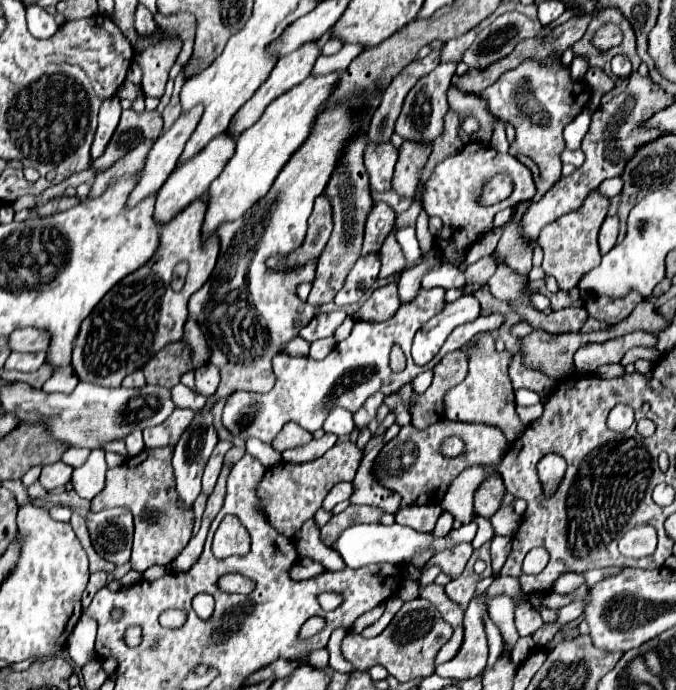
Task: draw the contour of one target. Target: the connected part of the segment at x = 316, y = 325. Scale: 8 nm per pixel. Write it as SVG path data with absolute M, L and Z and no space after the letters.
M333 310L329 314L317 314L305 328L301 328L299 336L307 342L315 342L319 338L327 338L333 336L333 332L337 330L337 326L345 320L345 312L343 310Z

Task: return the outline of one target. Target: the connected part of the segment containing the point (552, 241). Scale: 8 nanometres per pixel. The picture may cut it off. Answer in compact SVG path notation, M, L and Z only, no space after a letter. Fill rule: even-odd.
M595 188L589 192L585 202L575 212L569 212L565 216L561 216L559 220L553 220L539 234L537 244L543 248L543 272L545 272L545 276L553 276L561 290L577 288L581 276L591 272L591 268L599 266L601 254L599 254L597 234L605 220L605 218L601 218L601 212L605 212L605 216L607 216L607 210L609 210L609 198L603 196Z

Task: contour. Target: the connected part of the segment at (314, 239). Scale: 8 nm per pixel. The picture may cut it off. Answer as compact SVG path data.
M321 194L315 200L313 214L309 216L309 228L303 244L287 256L287 270L293 270L299 264L309 264L311 260L317 260L331 236L333 230L333 210L331 202L325 194Z

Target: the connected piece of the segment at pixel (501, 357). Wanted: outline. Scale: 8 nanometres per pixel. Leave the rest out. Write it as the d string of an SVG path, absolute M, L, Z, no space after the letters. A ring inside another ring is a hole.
M483 334L473 346L465 346L469 372L463 382L451 388L444 397L444 417L452 421L481 422L499 426L509 440L516 440L526 429L515 412L515 394L509 380L509 362L515 356L509 350L495 350L491 334Z

